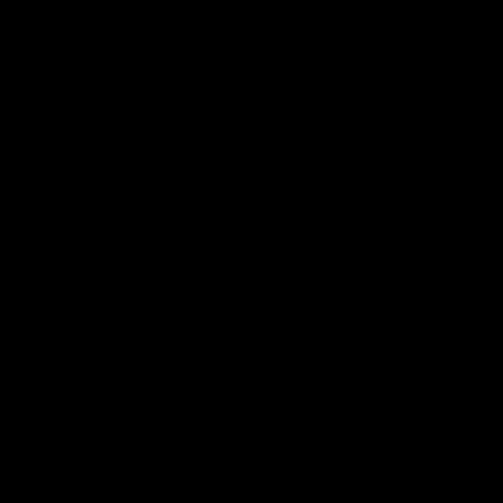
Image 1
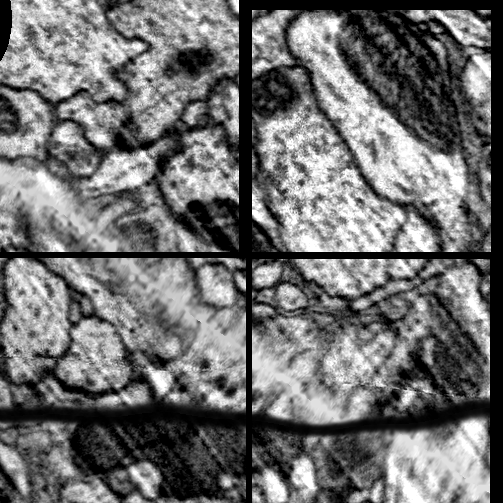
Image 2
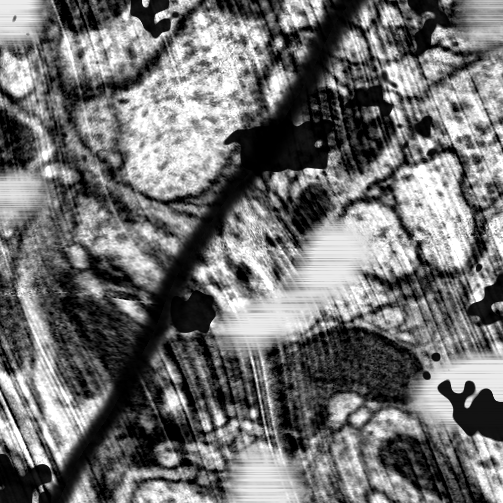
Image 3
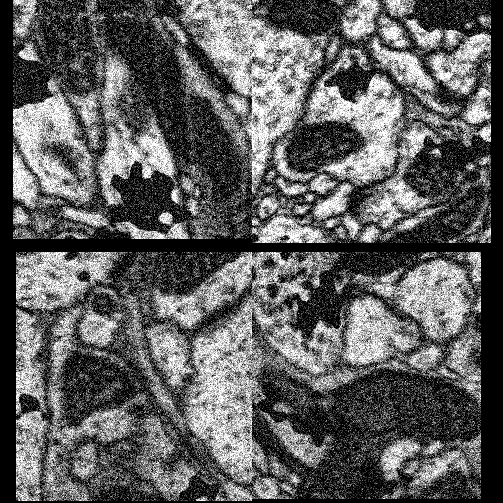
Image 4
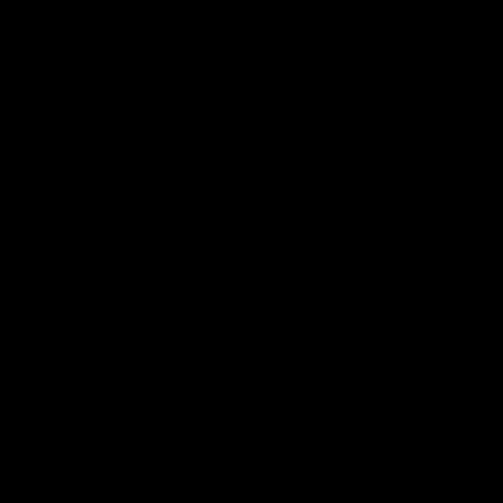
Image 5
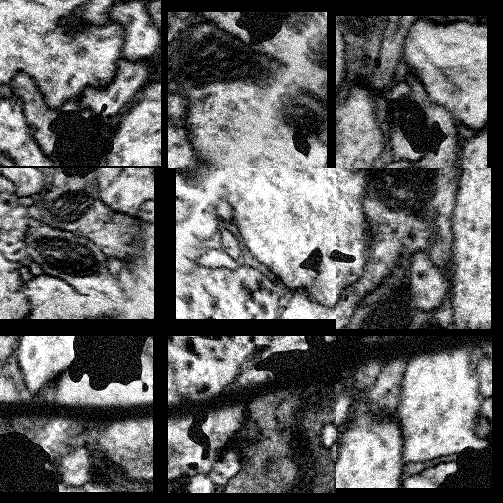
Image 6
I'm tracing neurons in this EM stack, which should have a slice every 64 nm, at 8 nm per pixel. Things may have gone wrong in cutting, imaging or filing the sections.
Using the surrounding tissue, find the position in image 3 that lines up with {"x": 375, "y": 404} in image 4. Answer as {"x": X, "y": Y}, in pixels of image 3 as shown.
{"x": 334, "y": 357}

